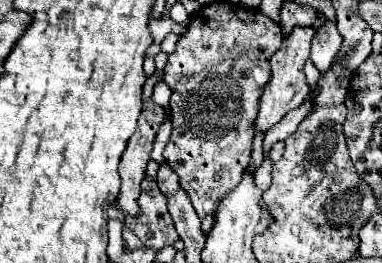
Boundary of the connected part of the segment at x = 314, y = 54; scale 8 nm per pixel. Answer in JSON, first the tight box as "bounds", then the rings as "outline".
{"bounds":[311,21,343,77],"outline":[[[327,21],[323,27],[317,29],[311,45],[311,61],[319,71],[319,77],[323,77],[331,63],[333,57],[339,53],[339,47],[343,43],[343,37],[337,31],[337,25],[333,21]]]}

